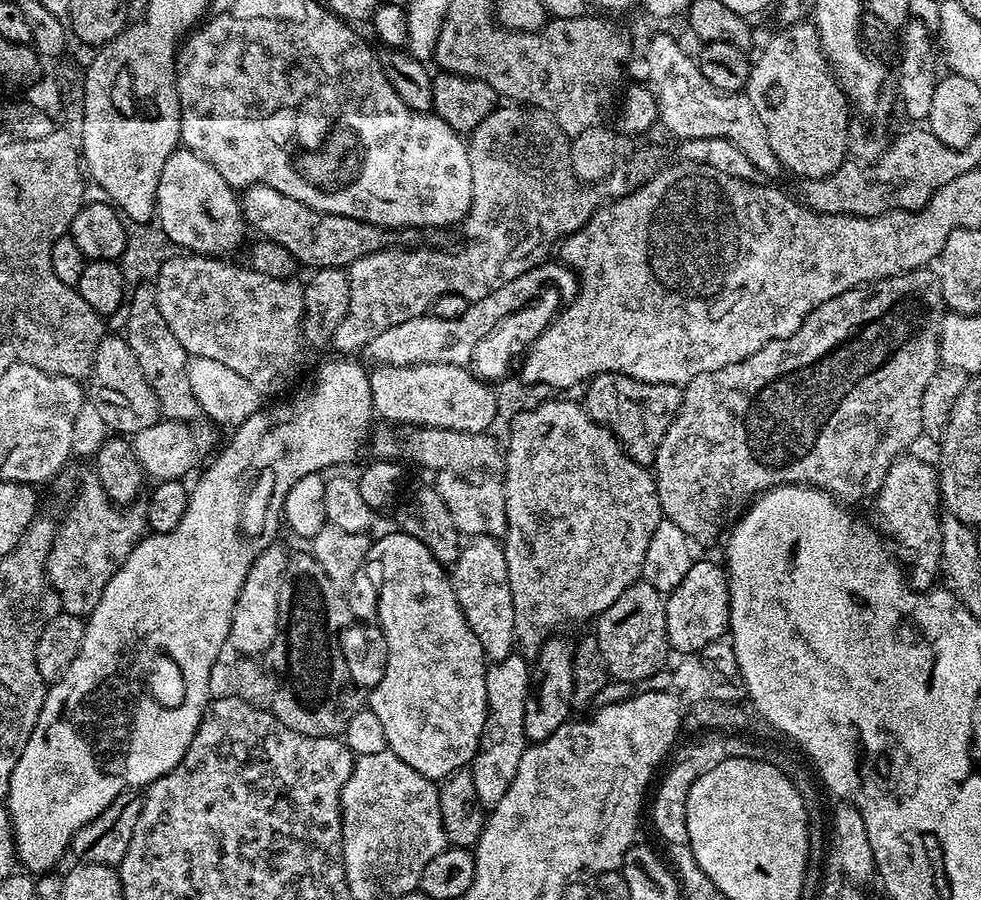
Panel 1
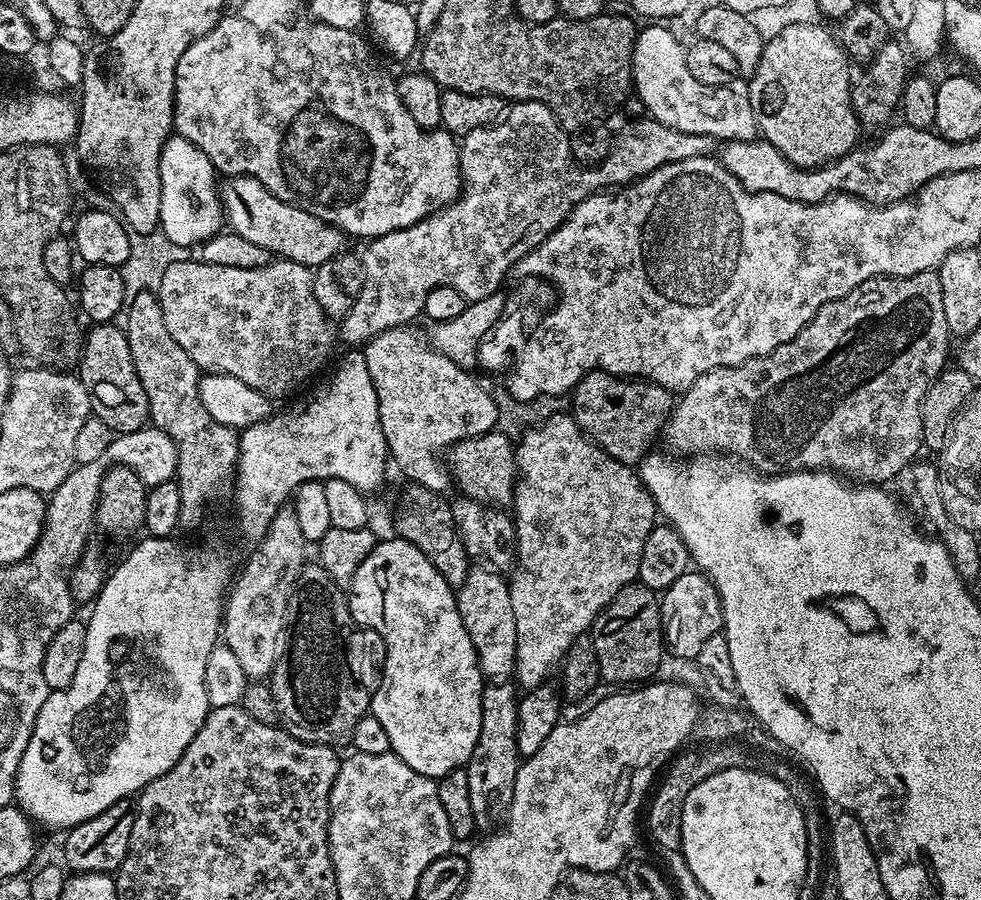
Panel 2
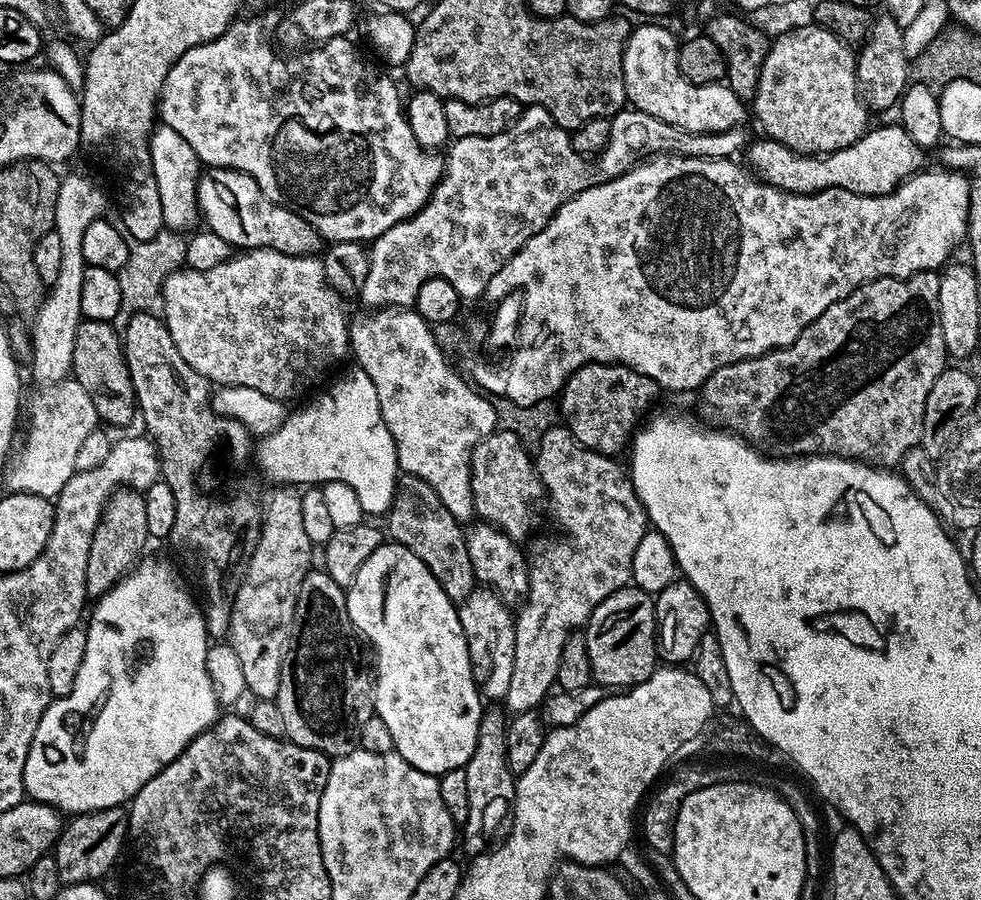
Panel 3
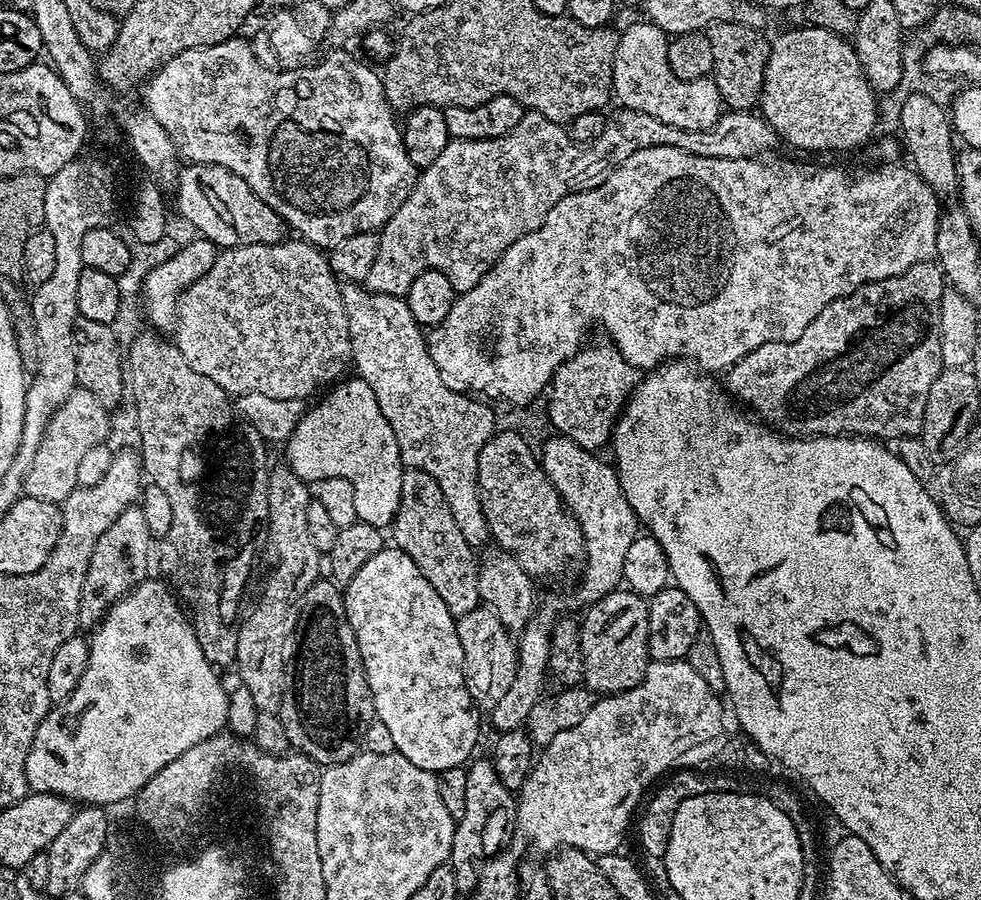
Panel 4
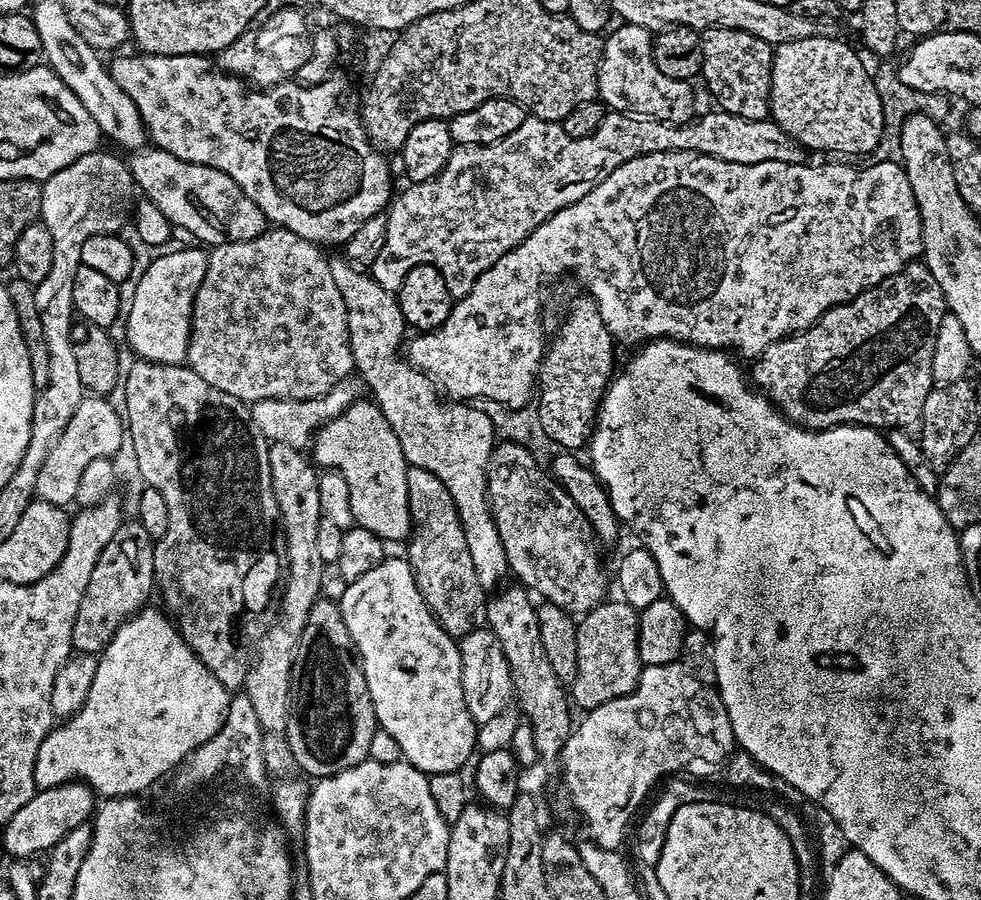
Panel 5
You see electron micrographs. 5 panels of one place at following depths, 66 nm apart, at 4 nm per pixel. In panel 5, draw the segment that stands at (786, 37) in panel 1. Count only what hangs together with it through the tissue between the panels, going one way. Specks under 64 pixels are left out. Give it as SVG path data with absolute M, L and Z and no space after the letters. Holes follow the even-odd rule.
M814 35L798 38L794 42L775 45L772 54L772 89L770 90L771 119L775 120L790 138L809 150L820 152L849 152L852 156L864 156L872 152L886 135L883 124L882 100L877 81L872 80L860 56L848 44L836 40L835 35Z

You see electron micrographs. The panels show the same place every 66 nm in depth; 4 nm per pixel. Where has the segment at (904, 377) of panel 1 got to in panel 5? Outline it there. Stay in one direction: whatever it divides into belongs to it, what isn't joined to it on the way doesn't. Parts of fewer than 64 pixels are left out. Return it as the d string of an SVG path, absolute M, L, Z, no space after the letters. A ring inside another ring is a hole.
M913 262L854 299L823 312L806 331L766 346L763 354L755 357L752 372L750 368L751 383L786 419L801 428L819 430L839 424L861 424L877 430L911 429L919 425L926 394L934 386L930 362L934 362L934 342L945 314L942 286L934 282L934 274L924 263Z

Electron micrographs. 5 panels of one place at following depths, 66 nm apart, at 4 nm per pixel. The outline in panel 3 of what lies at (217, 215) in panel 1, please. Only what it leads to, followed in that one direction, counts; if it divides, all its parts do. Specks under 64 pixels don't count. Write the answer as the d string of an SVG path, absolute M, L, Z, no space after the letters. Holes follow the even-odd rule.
M163 123L151 129L147 140L161 199L164 228L179 234L184 234L187 228L195 229L196 220L198 224L201 219L200 205L196 202L196 182L202 171L199 158L194 154L194 150L190 150L190 142L186 142L186 138L178 134L178 130L170 130L170 126Z

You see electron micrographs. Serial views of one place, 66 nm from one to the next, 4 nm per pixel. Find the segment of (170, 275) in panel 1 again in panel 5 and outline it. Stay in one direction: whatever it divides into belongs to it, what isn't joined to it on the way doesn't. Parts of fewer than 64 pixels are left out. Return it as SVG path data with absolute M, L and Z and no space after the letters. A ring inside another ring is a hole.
M269 227L262 235L246 242L231 241L227 244L215 245L208 252L208 265L205 278L197 290L193 302L192 328L189 330L187 367L198 374L210 386L222 390L226 394L234 394L234 398L245 402L255 402L274 398L275 400L305 400L318 398L325 394L338 382L349 379L353 375L352 351L348 337L346 322L346 302L342 302L342 294L338 294L338 285L334 283L334 274L330 274L329 257L323 256L321 249L306 238L294 234L289 228Z

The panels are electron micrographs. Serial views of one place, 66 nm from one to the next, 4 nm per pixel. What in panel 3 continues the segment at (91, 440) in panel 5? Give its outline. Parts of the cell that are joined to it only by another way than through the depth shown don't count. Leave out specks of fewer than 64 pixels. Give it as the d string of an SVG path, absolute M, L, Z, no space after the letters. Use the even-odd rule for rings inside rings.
M74 378L43 385L36 391L32 401L26 404L28 429L24 432L24 445L20 453L16 452L11 457L4 480L8 483L8 492L55 498L60 495L62 486L66 486L66 482L70 482L72 475L77 472L74 461L78 459L78 449L98 426L98 417L94 402L90 402L90 394L86 394L86 390L82 390Z

